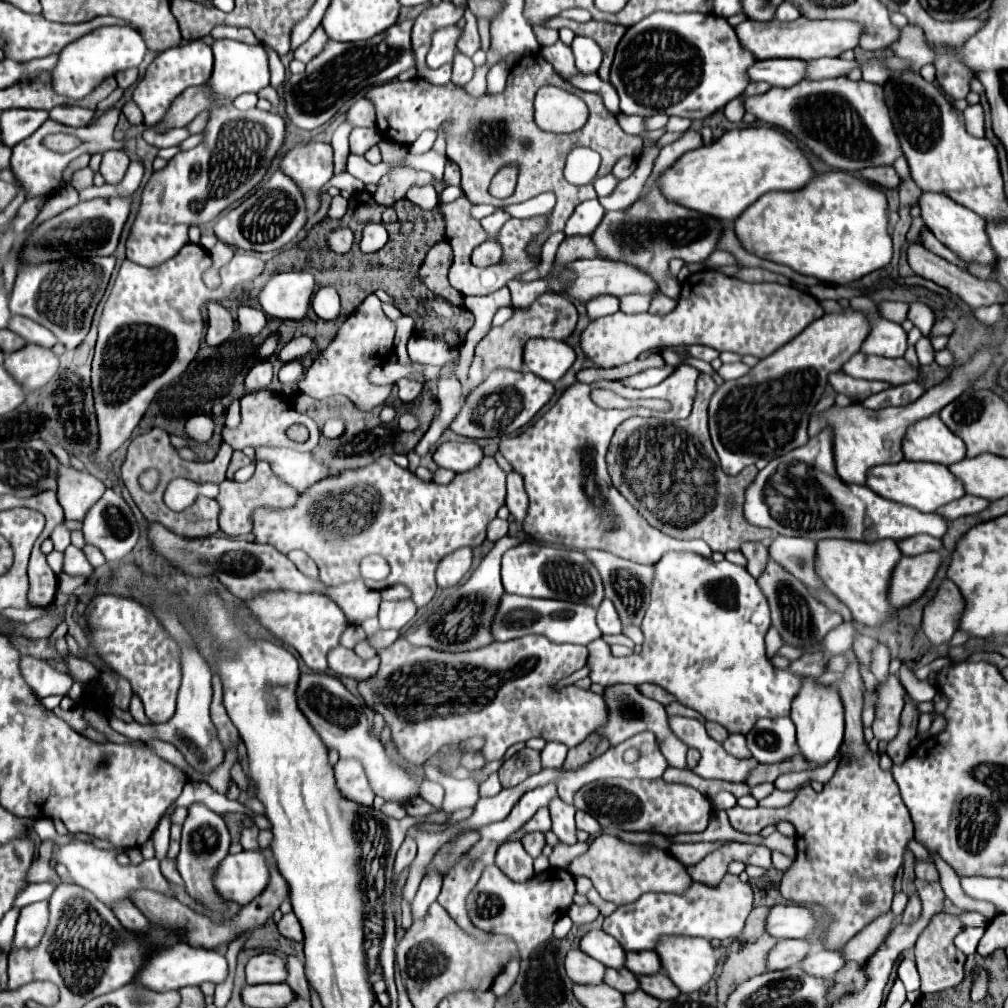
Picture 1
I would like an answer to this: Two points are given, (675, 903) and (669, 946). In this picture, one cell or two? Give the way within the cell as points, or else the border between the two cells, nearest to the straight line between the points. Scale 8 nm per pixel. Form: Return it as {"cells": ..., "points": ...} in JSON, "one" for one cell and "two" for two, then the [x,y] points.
{"cells":"two","points":[[655,951],[656,946],[660,943],[660,940],[664,936],[669,935],[702,937],[707,938],[711,941]]}

